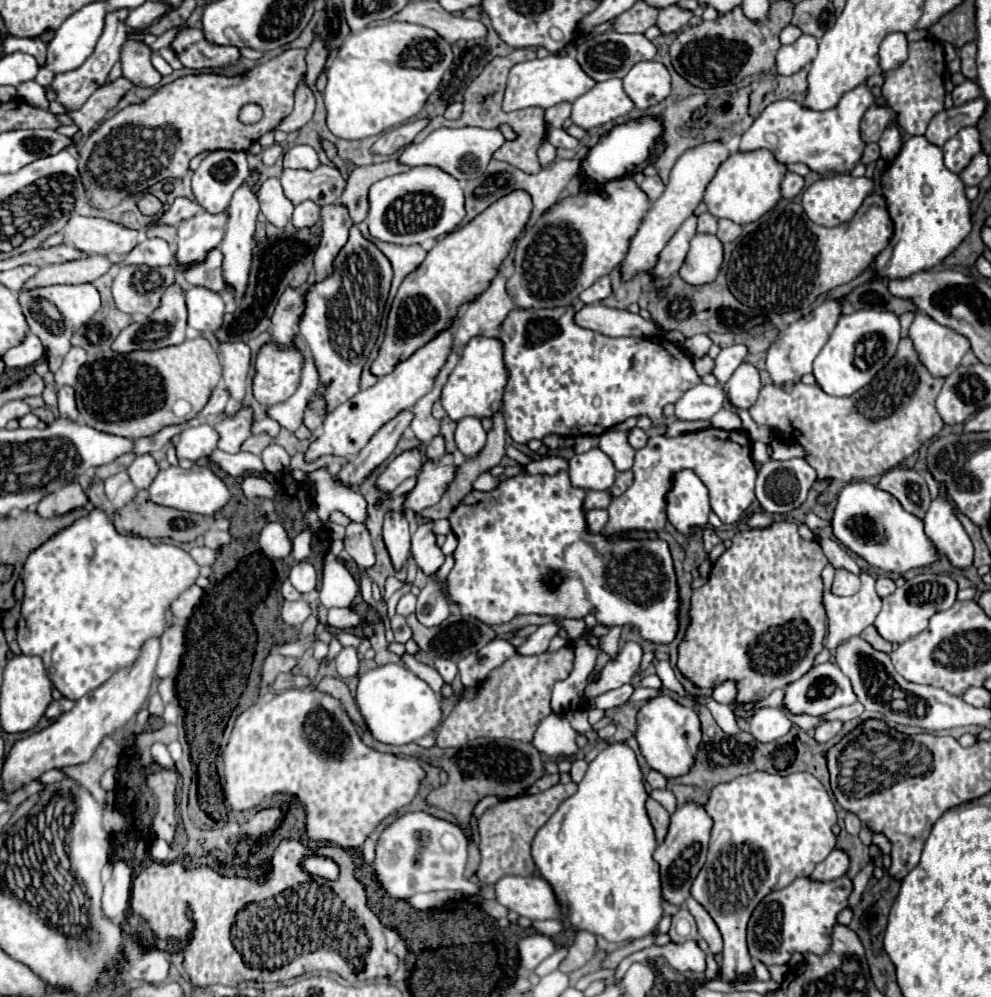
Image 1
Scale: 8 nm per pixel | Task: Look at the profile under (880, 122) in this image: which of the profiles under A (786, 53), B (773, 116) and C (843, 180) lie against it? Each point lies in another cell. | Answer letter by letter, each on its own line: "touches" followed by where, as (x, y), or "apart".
A: apart
B: touches (861, 121)
C: apart

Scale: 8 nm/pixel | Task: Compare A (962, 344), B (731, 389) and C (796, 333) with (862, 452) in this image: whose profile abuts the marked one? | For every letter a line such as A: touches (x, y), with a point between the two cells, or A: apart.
A: touches (921, 361)
B: touches (757, 397)
C: touches (783, 386)

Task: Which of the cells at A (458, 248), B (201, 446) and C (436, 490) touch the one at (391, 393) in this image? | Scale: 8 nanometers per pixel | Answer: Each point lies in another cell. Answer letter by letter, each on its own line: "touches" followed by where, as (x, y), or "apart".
A: touches (414, 352)
B: apart
C: apart

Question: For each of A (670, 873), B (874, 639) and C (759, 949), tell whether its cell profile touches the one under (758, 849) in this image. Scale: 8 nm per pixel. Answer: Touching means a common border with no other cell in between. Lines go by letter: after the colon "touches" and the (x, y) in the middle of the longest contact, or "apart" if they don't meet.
A: touches (707, 847)
B: apart
C: touches (757, 905)

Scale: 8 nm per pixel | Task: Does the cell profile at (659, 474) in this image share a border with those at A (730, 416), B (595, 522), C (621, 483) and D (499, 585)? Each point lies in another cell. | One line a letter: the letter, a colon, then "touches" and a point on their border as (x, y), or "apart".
A: touches (725, 429)
B: touches (607, 520)
C: touches (630, 484)
D: touches (611, 535)

